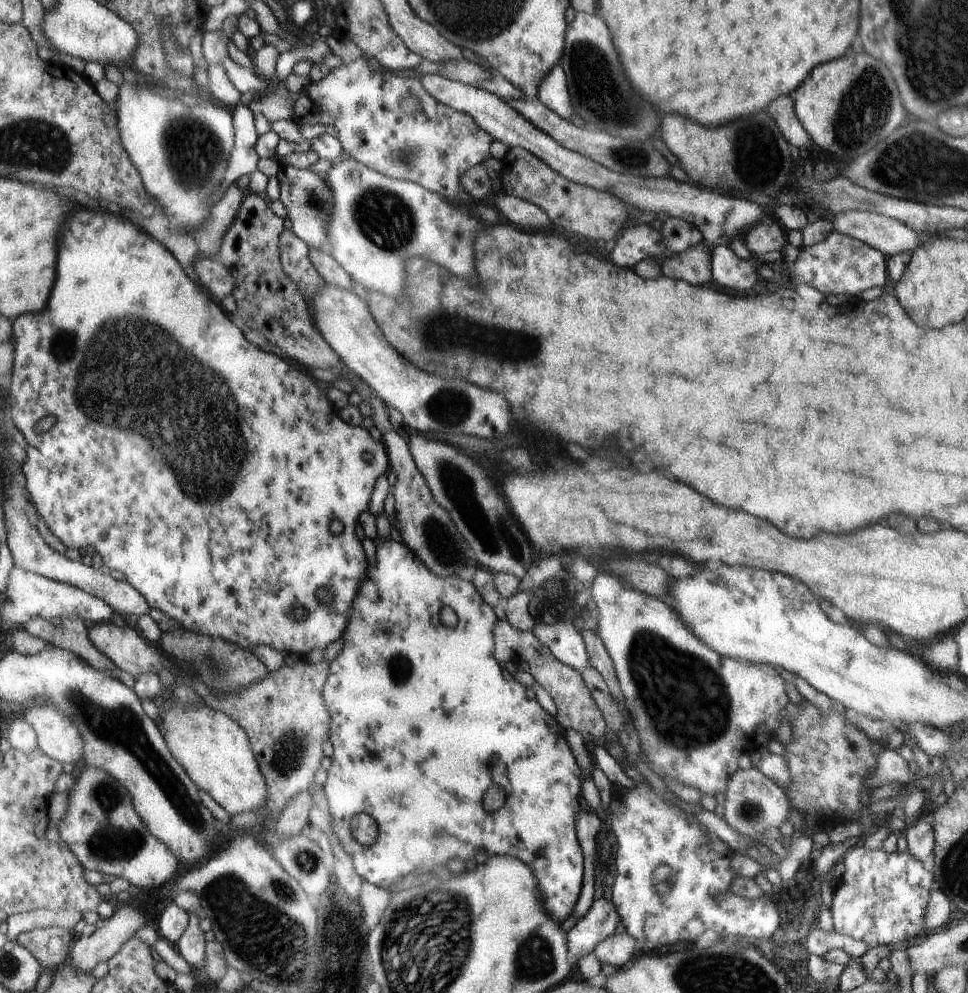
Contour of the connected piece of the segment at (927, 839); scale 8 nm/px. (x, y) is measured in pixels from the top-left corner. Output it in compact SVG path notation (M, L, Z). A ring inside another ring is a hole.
M911 816L903 835L907 840L907 852L910 853L910 856L913 856L920 864L924 864L930 854L932 854L932 860L934 860L933 848L936 839L930 825L918 822L916 818Z

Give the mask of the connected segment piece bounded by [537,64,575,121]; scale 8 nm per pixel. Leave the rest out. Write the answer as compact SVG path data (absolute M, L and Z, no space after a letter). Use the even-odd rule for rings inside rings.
M559 64L541 80L537 100L564 120L570 121L570 118L574 116L565 72Z

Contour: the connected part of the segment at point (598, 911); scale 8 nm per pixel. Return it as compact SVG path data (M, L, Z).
M598 898L588 912L567 932L567 949L573 962L592 952L594 947L607 936L615 933L620 922L614 900Z

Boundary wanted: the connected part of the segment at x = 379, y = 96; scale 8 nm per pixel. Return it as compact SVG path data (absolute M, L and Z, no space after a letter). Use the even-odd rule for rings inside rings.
M365 58L336 67L317 83L309 83L293 102L291 118L298 126L330 125L336 130L343 150L364 166L386 175L388 178L412 181L430 192L439 194L452 204L474 204L475 200L465 193L462 176L470 168L489 158L488 152L494 138L484 132L474 119L462 111L432 98L416 78L402 78L394 74L380 74L368 67ZM414 94L419 99L421 110L414 116L401 105L402 99Z

